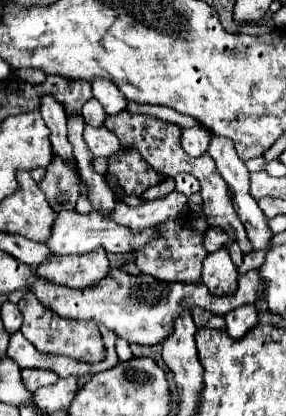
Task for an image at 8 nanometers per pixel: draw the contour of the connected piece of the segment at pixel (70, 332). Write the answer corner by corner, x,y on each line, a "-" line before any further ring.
24,291
22,301
18,303
22,315
24,315
24,325
22,325
22,335
40,351
40,353
52,353
52,355
64,355
76,361
84,363
98,363
106,357
106,347
102,343
100,331
96,323
86,323
86,321
76,321
76,319
66,319
50,309
46,309
38,297
32,291

